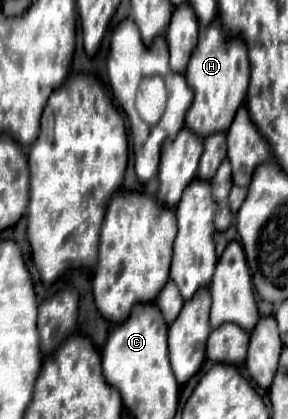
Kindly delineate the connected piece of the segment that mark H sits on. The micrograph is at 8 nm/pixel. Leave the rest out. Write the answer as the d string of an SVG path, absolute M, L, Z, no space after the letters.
M217 19L209 27L201 29L199 45L191 55L185 77L189 87L193 89L193 103L185 115L185 127L203 139L217 131L227 131L247 93L249 59L245 43L241 39L227 39Z

